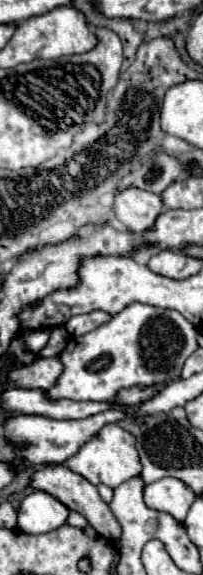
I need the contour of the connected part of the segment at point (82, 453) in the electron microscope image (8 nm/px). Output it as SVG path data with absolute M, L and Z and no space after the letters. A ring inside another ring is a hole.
M116 423L104 425L90 441L86 441L86 445L82 445L82 449L74 457L70 457L66 461L66 465L74 473L80 473L82 477L86 477L90 483L94 483L94 485L104 483L108 487L118 487L120 483L140 475L140 471L142 471L140 457L136 451L136 439L128 431L118 427Z

